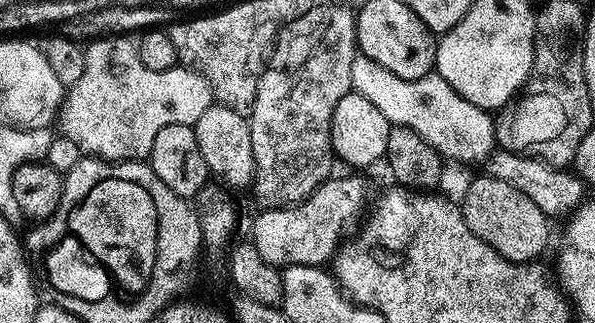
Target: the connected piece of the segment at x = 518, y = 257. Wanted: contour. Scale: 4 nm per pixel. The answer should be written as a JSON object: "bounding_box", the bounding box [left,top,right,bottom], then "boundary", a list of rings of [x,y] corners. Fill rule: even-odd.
{"bounding_box":[462,173,549,263],"boundary":[[[481,173],[465,189],[462,210],[466,225],[470,225],[470,233],[482,237],[482,241],[502,257],[515,263],[530,263],[541,258],[548,243],[549,216],[544,215],[526,193],[514,189],[514,185],[506,185],[506,181],[498,177]]]}

